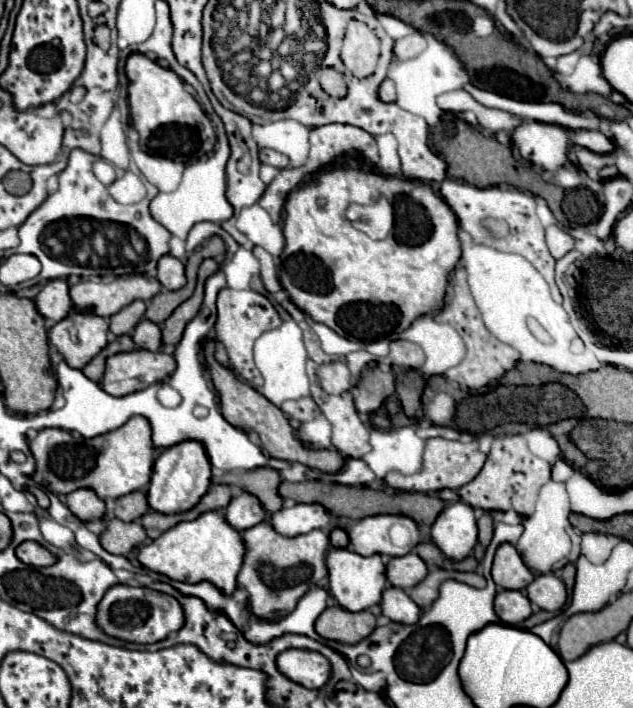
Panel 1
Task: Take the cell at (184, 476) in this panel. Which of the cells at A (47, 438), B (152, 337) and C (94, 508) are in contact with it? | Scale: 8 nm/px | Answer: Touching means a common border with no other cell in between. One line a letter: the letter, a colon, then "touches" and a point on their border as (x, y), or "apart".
A: touches (151, 473)
B: apart
C: apart

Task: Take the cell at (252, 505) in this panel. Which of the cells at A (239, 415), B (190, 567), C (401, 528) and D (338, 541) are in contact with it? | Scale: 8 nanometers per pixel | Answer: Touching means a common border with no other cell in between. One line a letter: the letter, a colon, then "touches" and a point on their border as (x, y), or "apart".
A: apart
B: touches (230, 523)
C: apart
D: apart

